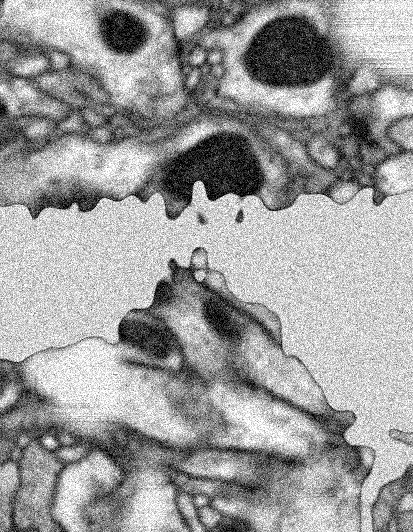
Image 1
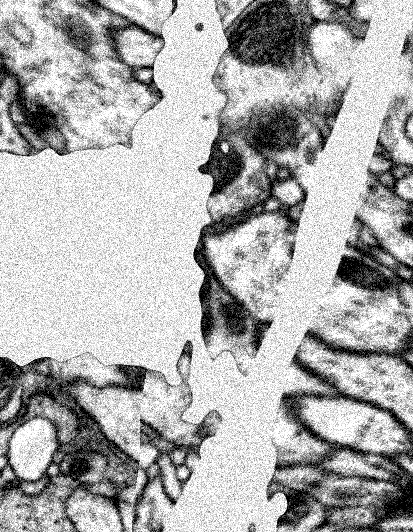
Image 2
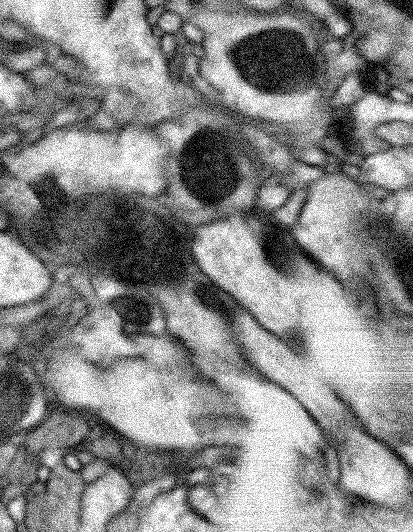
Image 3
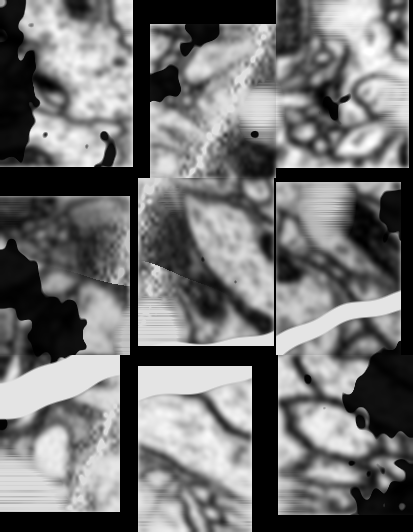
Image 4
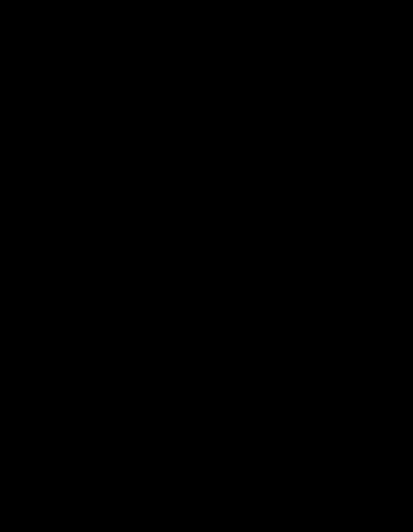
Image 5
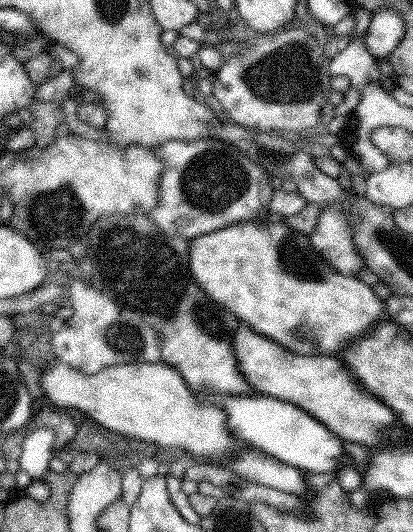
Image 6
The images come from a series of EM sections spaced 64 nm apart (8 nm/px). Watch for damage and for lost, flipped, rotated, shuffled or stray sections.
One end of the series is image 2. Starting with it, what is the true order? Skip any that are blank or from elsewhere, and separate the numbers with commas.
2, 4, 6, 3, 1

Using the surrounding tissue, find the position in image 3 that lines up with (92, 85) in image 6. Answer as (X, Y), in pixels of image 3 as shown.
(85, 82)

